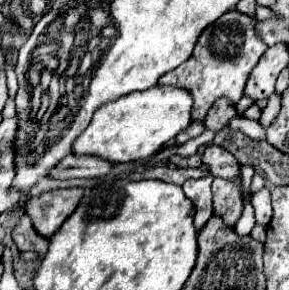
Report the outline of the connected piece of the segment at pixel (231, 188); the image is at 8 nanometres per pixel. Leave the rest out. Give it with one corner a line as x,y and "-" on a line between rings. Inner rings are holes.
241,177
237,181
213,181
213,209
219,217
225,219
227,225
235,225
243,211
243,195
241,195

